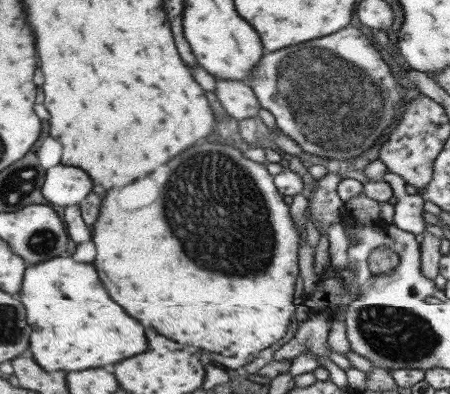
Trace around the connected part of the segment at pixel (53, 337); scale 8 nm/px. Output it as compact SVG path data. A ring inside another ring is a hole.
M70 254L27 266L18 299L34 329L30 351L46 371L82 371L114 365L148 349L144 327L134 321L104 289L93 264L79 263Z

